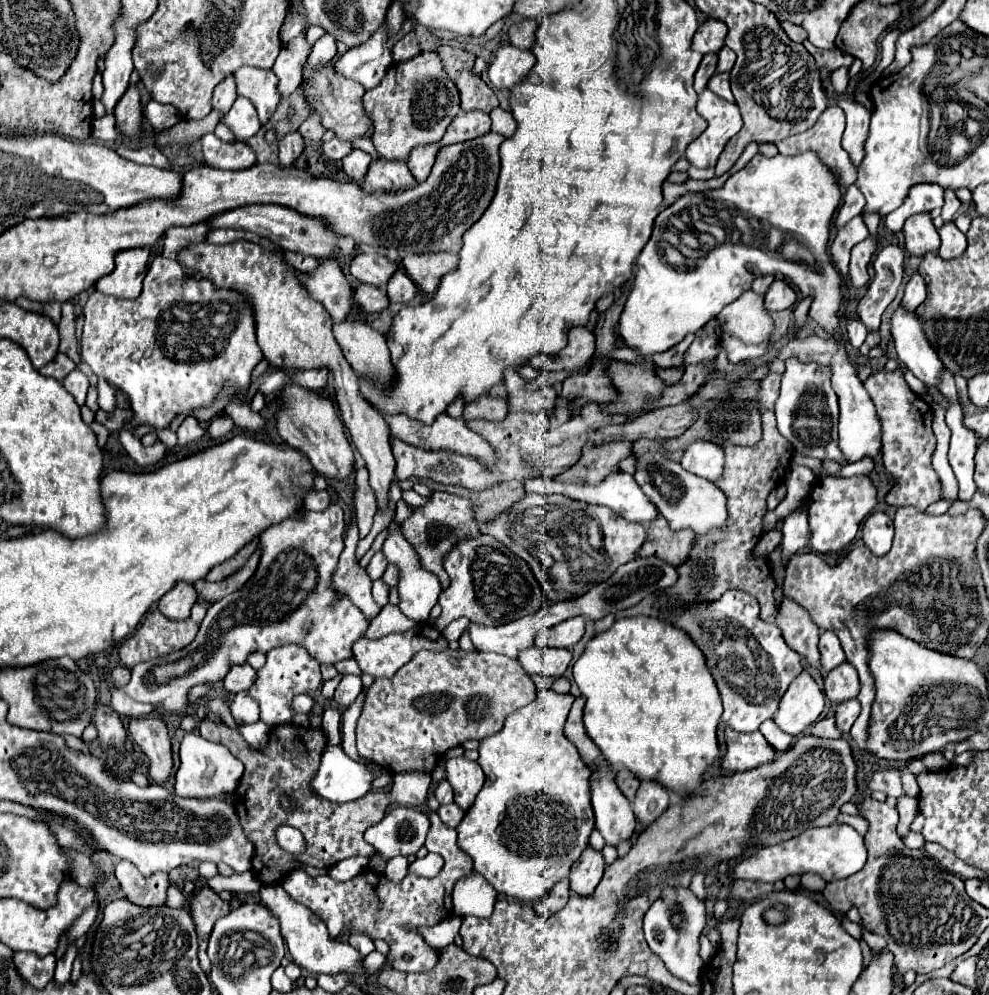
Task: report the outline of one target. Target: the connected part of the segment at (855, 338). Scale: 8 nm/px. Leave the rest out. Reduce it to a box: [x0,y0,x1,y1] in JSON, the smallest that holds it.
[840,315,866,347]

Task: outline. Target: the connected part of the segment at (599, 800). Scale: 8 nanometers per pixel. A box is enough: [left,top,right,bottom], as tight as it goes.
[592,765,636,847]

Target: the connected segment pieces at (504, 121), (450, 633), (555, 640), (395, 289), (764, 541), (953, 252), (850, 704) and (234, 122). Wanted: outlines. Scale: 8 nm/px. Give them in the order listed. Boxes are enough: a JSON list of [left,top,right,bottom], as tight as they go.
[[490,107,516,137],[442,619,468,641],[536,617,584,649],[388,269,416,303],[752,529,782,557],[938,223,968,259],[836,699,860,735],[222,97,262,141]]

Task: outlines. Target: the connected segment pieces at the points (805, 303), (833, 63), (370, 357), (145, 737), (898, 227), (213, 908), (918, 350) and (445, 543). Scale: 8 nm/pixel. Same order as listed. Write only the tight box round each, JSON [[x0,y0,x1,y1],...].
[[794,297,812,327],[802,39,852,71],[332,319,394,383],[128,717,172,783],[884,183,944,232],[190,887,228,973],[892,307,946,385],[402,491,480,589]]

